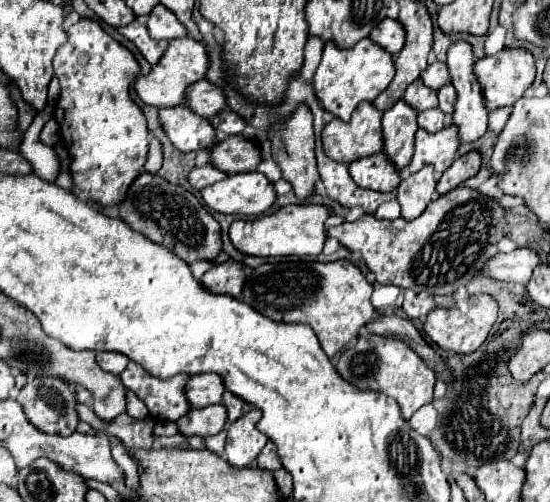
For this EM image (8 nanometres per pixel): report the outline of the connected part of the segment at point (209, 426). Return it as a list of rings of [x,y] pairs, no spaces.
[[[208,405],[204,409],[190,409],[188,415],[178,419],[178,429],[182,435],[198,435],[198,437],[208,437],[220,433],[228,423],[228,413],[226,407],[220,405]]]

